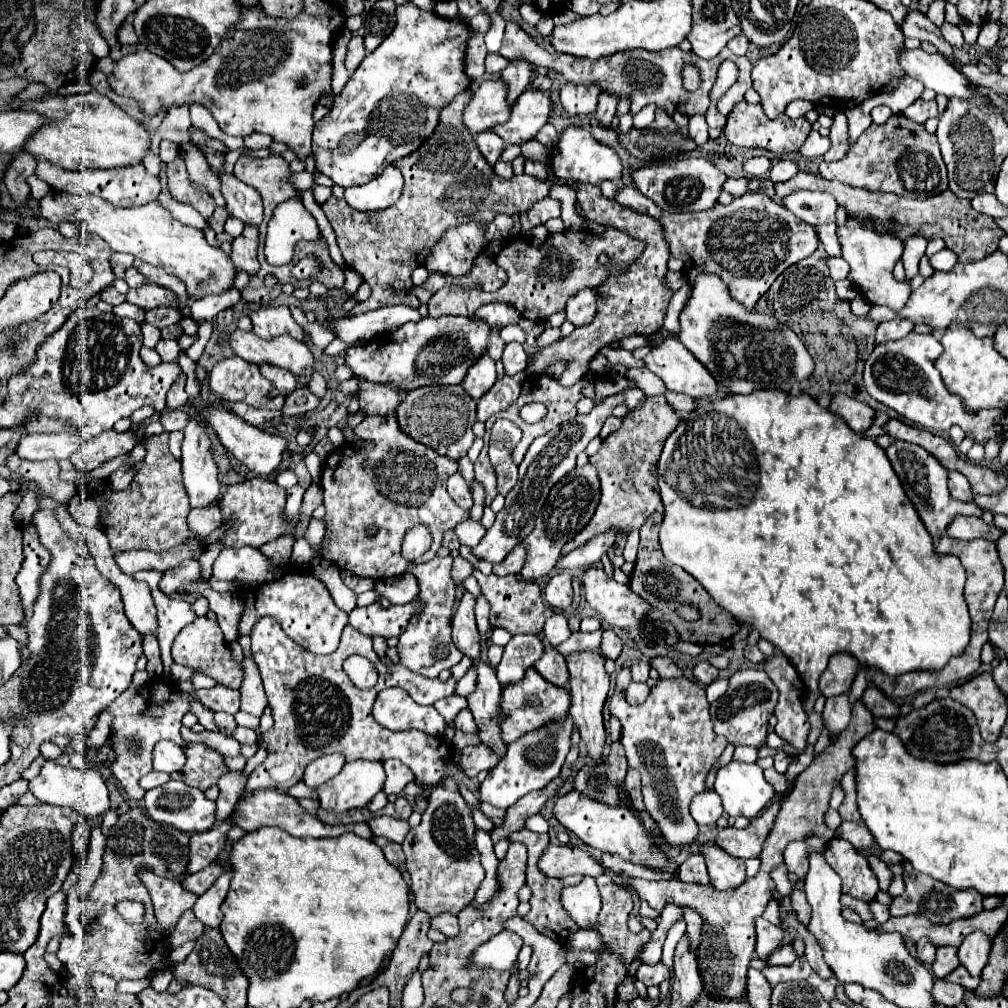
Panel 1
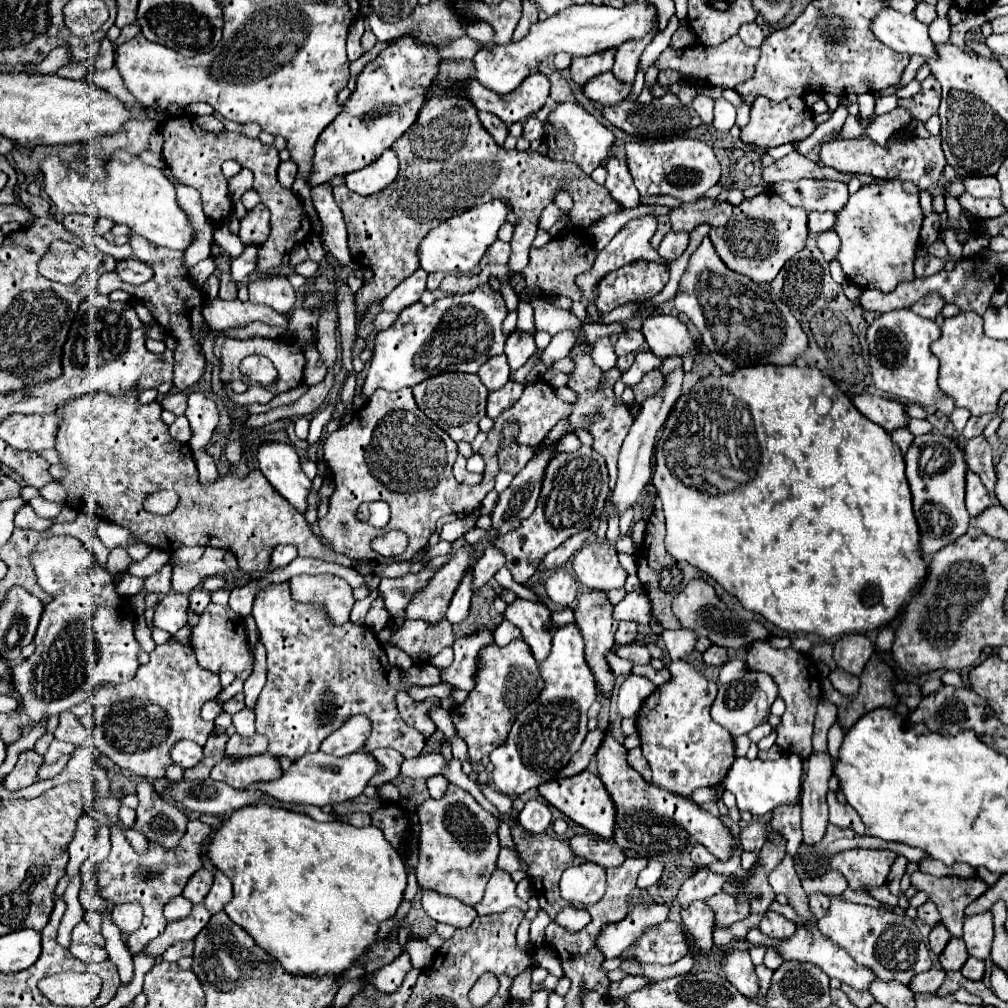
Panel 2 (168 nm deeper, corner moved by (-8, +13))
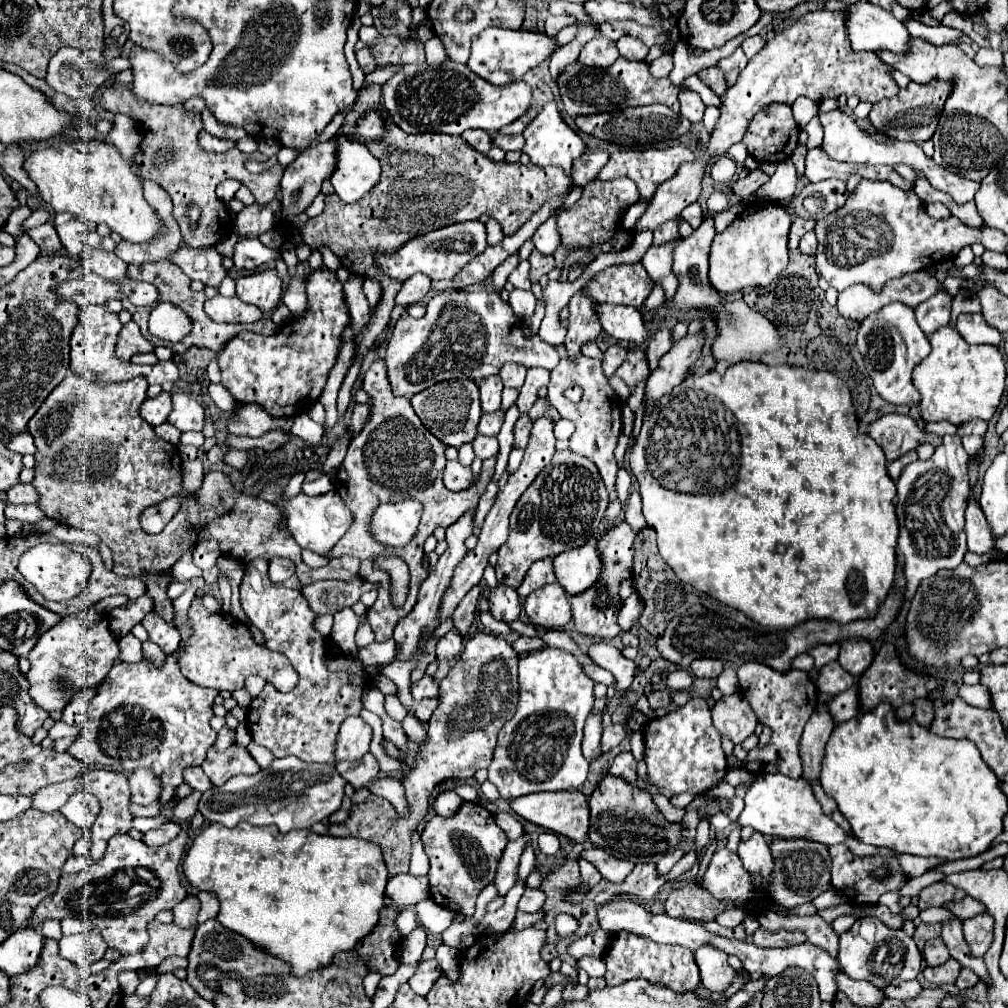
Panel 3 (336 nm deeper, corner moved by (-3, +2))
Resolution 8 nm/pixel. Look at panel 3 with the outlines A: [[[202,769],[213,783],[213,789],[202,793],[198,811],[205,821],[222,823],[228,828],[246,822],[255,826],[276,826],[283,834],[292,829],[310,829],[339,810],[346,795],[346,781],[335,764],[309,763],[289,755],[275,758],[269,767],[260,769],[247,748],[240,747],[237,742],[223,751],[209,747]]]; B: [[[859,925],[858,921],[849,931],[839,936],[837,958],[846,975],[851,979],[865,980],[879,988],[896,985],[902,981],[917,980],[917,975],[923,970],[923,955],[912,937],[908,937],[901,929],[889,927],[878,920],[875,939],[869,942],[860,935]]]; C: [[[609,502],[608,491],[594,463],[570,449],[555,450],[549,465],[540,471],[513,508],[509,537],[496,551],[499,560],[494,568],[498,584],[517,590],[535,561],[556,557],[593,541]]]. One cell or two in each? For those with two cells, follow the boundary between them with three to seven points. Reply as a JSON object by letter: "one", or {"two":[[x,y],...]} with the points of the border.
{"A":{"two":[[260,769],[256,773],[236,774],[224,783],[213,786]]},"B":"one","C":"one"}

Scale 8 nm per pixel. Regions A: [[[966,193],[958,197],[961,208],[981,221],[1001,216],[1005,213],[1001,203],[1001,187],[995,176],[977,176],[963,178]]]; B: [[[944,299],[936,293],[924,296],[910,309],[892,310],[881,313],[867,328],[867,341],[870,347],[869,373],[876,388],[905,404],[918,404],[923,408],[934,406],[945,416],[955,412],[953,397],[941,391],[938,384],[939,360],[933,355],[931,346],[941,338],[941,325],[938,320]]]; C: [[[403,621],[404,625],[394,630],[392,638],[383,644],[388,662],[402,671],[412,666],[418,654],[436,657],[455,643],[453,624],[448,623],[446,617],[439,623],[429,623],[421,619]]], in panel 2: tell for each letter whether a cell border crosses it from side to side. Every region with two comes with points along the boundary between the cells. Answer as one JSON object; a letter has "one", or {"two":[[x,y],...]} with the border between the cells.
{"A":{"two":[[966,193],[979,198],[998,199]]},"B":{"two":[[911,309],[913,313],[917,313],[922,317],[937,319]]},"C":{"two":[[388,641],[402,649],[413,659]]}}

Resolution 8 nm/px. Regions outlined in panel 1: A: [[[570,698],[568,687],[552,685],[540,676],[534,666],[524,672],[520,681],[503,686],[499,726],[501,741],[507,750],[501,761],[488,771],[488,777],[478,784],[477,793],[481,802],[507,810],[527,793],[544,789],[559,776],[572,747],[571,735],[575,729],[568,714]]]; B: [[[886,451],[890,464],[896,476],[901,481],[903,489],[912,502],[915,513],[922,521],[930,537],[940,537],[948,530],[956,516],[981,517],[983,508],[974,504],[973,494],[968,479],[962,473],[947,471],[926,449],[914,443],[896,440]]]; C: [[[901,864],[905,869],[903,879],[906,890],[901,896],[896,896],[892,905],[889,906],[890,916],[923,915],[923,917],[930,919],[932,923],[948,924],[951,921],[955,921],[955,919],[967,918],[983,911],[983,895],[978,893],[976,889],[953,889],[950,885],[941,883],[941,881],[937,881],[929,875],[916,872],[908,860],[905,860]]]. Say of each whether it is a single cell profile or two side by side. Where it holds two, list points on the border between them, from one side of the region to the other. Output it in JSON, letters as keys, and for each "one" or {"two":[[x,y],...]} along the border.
{"A":{"two":[[569,714],[562,719],[550,720],[538,728],[525,732],[512,740],[507,746]]},"B":{"two":[[949,472],[947,474],[947,488],[950,494],[965,503],[972,502]]},"C":"one"}

